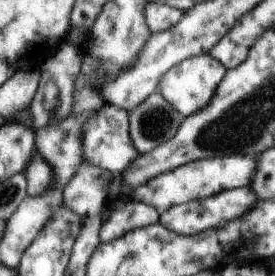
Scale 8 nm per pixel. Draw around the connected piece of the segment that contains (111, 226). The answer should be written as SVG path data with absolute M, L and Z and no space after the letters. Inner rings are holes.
M129 199L104 221L100 228L99 243L114 242L131 230L157 223L160 223L160 213L157 208Z

